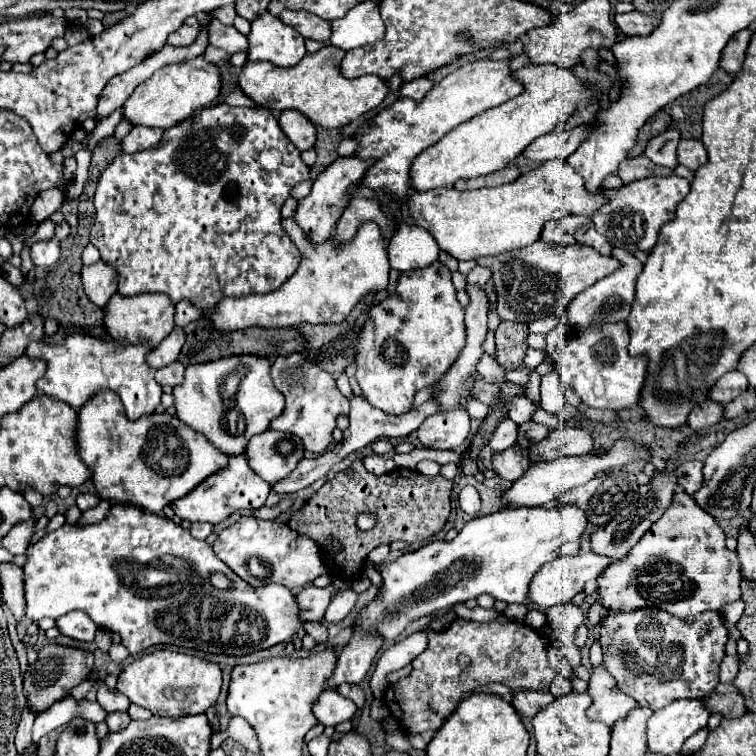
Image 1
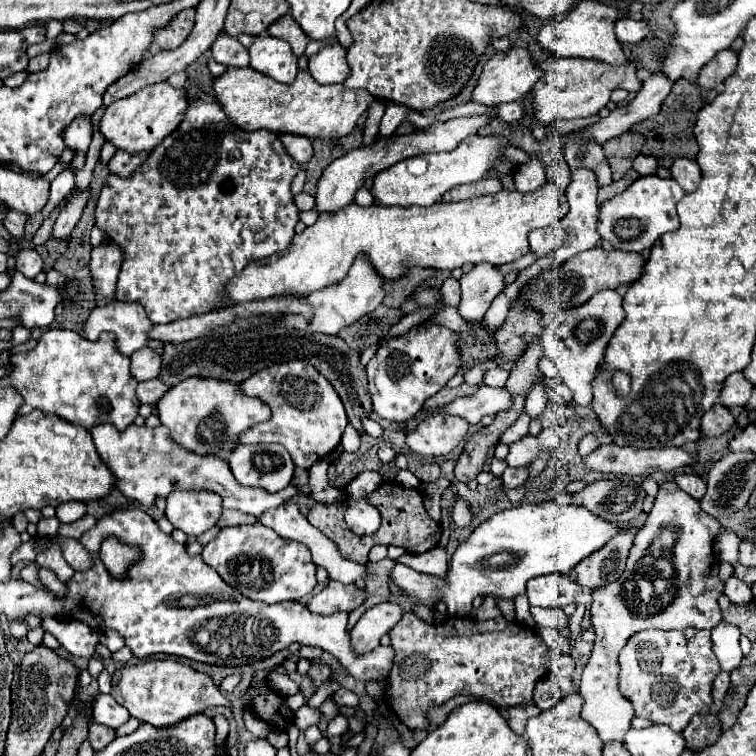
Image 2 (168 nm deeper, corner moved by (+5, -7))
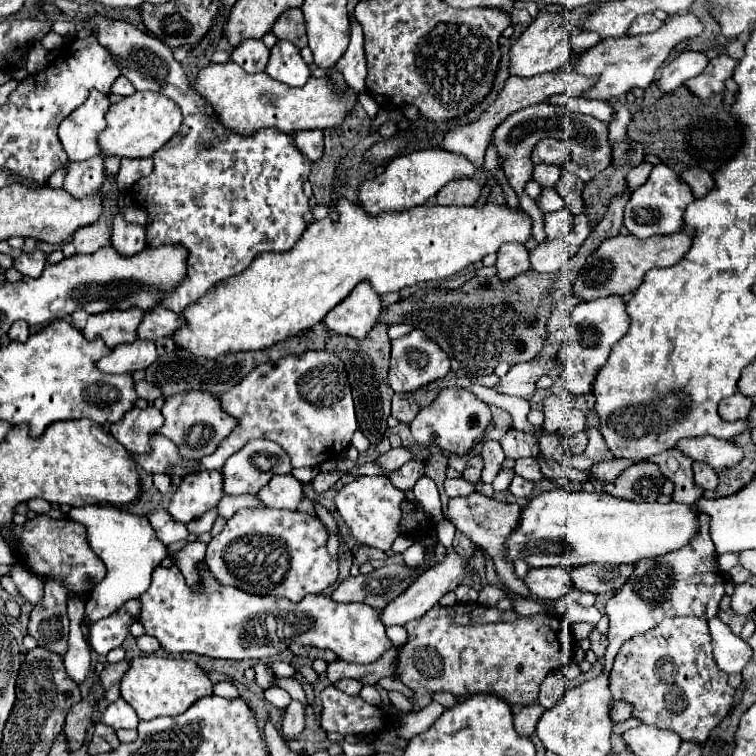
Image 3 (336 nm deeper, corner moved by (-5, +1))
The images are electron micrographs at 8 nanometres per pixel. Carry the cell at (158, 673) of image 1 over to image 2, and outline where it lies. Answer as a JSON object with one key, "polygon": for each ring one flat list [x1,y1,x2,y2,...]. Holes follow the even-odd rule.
{"polygon":[[146,659,138,665,128,665,114,671,110,695,124,705,132,717,154,727,176,725,190,715,204,713,216,705,228,707,228,701,222,697,208,673,194,671,192,667,174,659]]}

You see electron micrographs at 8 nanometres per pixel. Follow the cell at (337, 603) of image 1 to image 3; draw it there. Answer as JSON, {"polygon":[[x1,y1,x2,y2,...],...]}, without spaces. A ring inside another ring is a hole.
{"polygon":[[202,563,202,591,190,591,180,569,172,567,156,567,152,573,150,589,140,597,142,613,140,623,146,627,146,633,156,637,162,643,162,649,168,653,196,653,212,659,256,659,266,661,280,651,288,649,292,643,310,645,318,649,330,649,338,655,338,659,346,663,374,663,382,657,386,649,392,647,390,639,384,633,384,623,378,621,378,611,368,607,366,603,336,603,326,595,306,595,300,603,292,603,278,597,262,597,250,595,236,587,220,585,208,567]]}

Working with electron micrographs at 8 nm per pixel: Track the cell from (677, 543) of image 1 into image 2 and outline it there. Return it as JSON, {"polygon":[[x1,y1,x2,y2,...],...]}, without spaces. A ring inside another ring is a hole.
{"polygon":[[674,481,662,483,644,527,634,537,634,545,630,549,624,575,620,575,616,583,608,583,608,587,598,587,596,591,592,591,590,615,592,615,592,627,596,633,596,643,594,643,590,661,582,673,580,695,584,699,582,719,588,721,598,731,604,743,622,741,634,717,632,703,624,699,624,695,620,695,618,691,618,653,620,653,620,647,626,645,626,639,642,629,664,629,664,631,688,629,688,627,712,629,722,621,718,597,724,593,724,581,718,577,720,561,712,549,714,539,720,531,722,531,722,525,714,517,706,515,700,509,696,499,680,491]]}

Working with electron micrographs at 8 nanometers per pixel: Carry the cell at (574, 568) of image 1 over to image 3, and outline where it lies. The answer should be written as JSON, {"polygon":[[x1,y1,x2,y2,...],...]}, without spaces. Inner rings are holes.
{"polygon":[[532,567,528,569,522,581,534,595,544,599,560,599,572,591,568,571,562,567,542,567,542,569]]}

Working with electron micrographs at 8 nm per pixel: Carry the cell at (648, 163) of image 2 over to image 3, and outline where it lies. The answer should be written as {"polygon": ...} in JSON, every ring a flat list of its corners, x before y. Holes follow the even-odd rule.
{"polygon":[[644,161,644,163,640,163,640,165,636,165,628,175,626,175,626,185,628,185,628,193,632,193,632,191,636,191,638,187,642,187,644,183,646,183,646,179,648,179,648,173,652,171,652,163,648,163,648,161]]}

